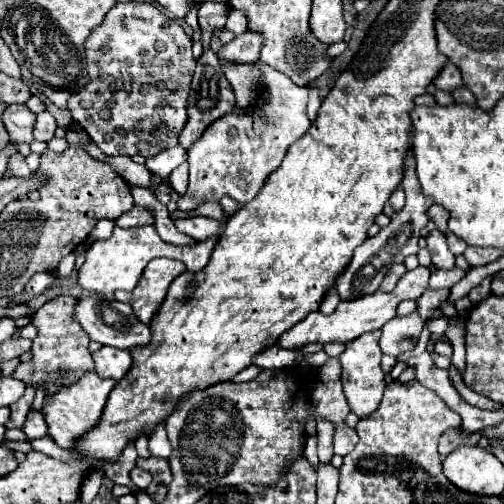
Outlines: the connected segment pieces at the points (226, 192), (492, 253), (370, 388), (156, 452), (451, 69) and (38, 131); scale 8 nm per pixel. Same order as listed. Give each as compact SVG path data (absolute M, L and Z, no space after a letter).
M260 60L254 66L262 72L260 82L256 84L256 102L244 110L232 110L212 122L200 142L188 150L190 180L186 194L178 200L180 210L196 212L202 204L220 202L224 196L236 200L238 204L252 202L262 190L268 174L280 166L288 146L310 128L306 114L306 86L294 84L286 74Z
M468 246L466 252L464 252L464 258L468 260L468 264L474 268L474 266L484 266L484 264L490 264L494 260L498 260L502 254L500 250L480 250L478 246Z
M372 330L372 332L362 334L360 338L356 338L352 342L346 342L346 350L340 354L344 394L346 394L346 400L350 404L350 410L358 418L366 418L368 414L372 414L372 410L376 410L376 404L380 404L384 386L386 386L384 372L380 368L382 350L380 350L378 342L380 342L380 330Z
M164 422L158 424L152 432L152 438L150 438L150 444L148 444L148 450L152 456L162 456L168 460L168 454L170 454L170 442L166 438L166 426Z
M452 62L446 64L446 68L438 74L436 78L436 88L440 90L446 90L446 92L452 92L456 88L462 88L464 86L464 80L462 80L462 72L458 66L454 66Z
M44 110L36 116L36 124L34 124L34 138L36 140L42 140L42 142L48 142L54 138L54 130L56 130L56 120L54 116Z

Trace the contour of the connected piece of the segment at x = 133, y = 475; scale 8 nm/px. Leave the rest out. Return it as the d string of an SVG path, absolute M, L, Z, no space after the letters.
M136 466L136 470L130 472L130 480L132 480L134 486L138 486L140 490L146 490L146 486L152 482L152 476L150 476L150 472L146 472L146 470L142 470L142 468Z

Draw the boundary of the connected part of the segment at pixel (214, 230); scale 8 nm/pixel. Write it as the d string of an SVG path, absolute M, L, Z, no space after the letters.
M192 216L186 220L176 220L176 228L182 234L188 234L190 238L204 242L208 238L218 238L222 234L222 222L206 216Z

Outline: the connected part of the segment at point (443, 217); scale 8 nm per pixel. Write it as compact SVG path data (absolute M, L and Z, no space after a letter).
M432 204L432 206L428 208L428 220L432 220L440 232L446 232L448 210L444 210L444 208L442 208L442 206L438 206L438 204Z

